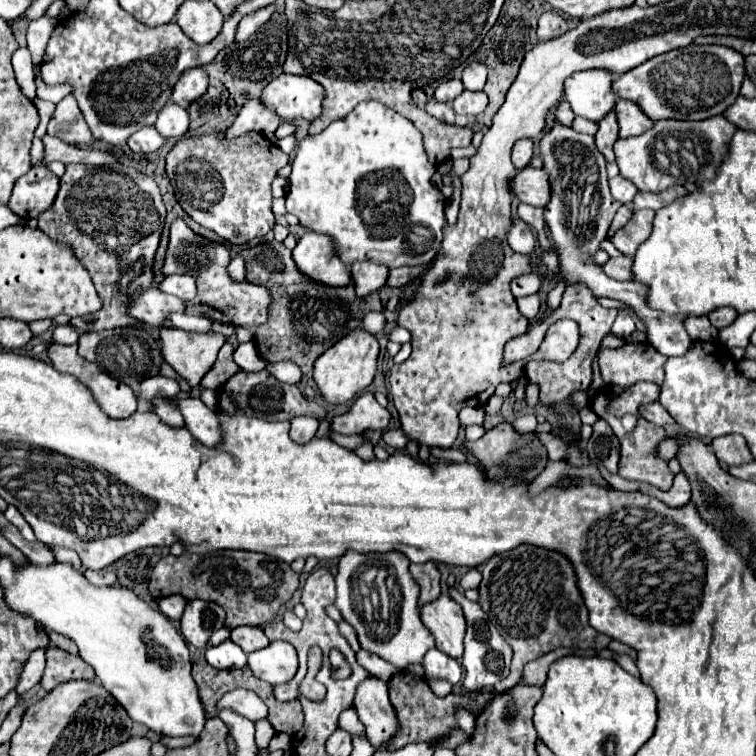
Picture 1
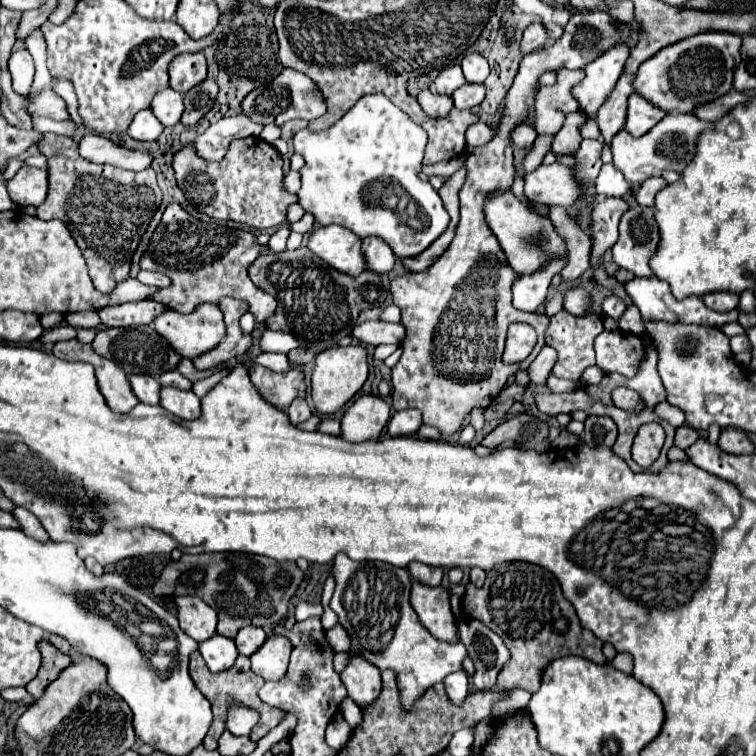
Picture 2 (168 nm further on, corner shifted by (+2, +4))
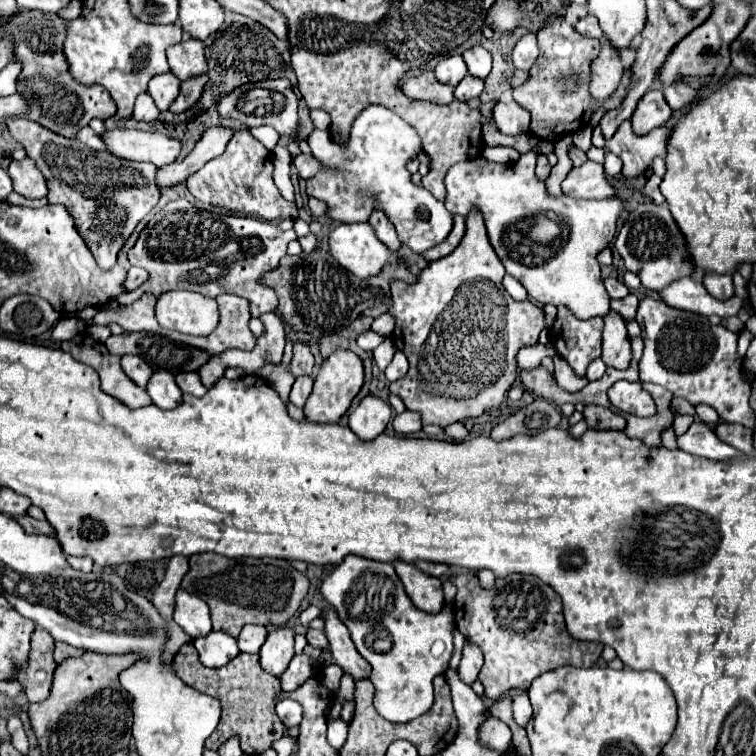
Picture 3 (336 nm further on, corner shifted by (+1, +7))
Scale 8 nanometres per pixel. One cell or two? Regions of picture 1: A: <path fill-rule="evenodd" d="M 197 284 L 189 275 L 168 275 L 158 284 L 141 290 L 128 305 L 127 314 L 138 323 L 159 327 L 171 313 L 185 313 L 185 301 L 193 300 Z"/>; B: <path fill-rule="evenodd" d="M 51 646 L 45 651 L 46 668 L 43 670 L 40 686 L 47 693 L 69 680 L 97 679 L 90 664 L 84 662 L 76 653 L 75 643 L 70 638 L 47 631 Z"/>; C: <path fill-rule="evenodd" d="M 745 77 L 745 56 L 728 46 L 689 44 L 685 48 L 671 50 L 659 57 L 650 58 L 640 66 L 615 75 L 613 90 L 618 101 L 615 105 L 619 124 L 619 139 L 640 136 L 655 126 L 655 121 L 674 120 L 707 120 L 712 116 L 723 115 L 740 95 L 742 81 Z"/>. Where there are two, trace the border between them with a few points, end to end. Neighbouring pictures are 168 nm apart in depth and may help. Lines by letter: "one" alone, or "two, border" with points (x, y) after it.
A: two, border (156, 287), (165, 293), (180, 297), (184, 301)
B: two, border (51, 645), (53, 644), (64, 650), (75, 652)
C: two, border (618, 99), (630, 99), (650, 118), (655, 120)

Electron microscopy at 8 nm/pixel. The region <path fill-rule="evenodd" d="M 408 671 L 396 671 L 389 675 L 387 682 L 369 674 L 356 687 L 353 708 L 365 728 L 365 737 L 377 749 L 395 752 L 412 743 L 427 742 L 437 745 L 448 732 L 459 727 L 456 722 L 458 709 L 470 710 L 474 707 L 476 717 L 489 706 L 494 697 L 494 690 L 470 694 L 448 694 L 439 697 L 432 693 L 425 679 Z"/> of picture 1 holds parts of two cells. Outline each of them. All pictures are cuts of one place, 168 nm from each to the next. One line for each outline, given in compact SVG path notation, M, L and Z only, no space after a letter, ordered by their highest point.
M396 671L389 675L387 680L389 690L389 701L397 718L398 729L381 749L395 752L412 743L427 742L437 745L448 732L459 727L456 722L456 711L458 709L470 710L474 707L476 717L489 706L494 697L494 690L480 691L470 694L448 694L446 697L439 697L432 693L425 679L426 676L418 676L408 671Z
M369 674L356 687L353 708L365 728L365 737L374 748L381 749L396 734L398 725L389 701L387 682Z

